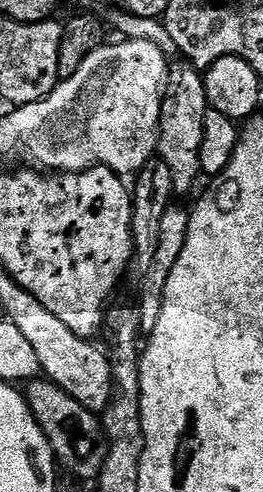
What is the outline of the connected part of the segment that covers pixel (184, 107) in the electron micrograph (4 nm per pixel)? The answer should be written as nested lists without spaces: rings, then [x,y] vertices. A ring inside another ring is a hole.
[[[185,61],[170,63],[166,82],[166,98],[162,100],[162,130],[158,132],[157,158],[172,169],[175,196],[186,195],[198,179],[203,178],[200,165],[201,146],[204,145],[205,117],[208,110],[204,93],[204,75],[197,67]]]

